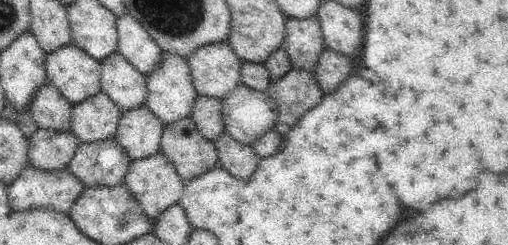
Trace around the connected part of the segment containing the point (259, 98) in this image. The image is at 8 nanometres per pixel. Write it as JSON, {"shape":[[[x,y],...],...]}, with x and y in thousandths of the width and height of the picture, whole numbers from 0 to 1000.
{"shape":[[[476,339],[435,404],[437,482],[443,498],[443,539],[449,539],[465,580],[476,592],[496,592],[512,555],[539,527],[547,490],[547,445],[541,408],[524,371],[506,371]]]}

